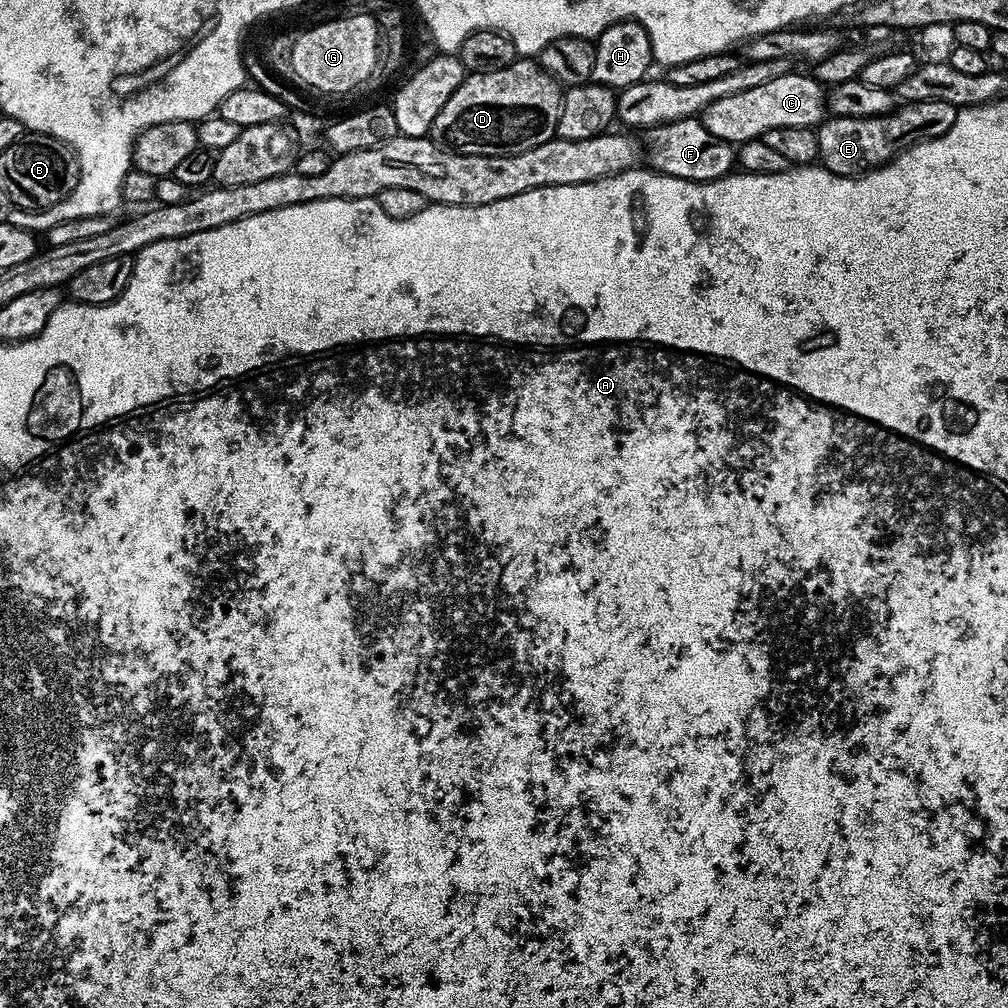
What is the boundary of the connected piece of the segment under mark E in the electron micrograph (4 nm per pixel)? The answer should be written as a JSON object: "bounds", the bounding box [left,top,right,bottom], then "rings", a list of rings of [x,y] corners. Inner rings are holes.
{"bounds":[816,102,957,176],"rings":[[[914,102],[901,103],[885,116],[871,116],[861,120],[825,119],[816,128],[819,163],[839,176],[862,176],[873,168],[890,163],[899,152],[946,134],[950,126],[954,126],[957,111],[954,106],[950,106],[950,102]]]}

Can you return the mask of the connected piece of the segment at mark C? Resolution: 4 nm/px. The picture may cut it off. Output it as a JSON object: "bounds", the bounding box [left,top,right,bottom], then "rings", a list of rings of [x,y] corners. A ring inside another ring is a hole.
{"bounds":[702,70,826,146],"rings":[[[793,70],[782,78],[774,78],[774,82],[765,82],[755,90],[742,90],[742,94],[730,94],[730,98],[710,102],[702,113],[706,130],[739,146],[748,140],[761,139],[766,130],[778,130],[782,126],[816,128],[826,116],[826,92],[811,74],[799,76],[798,72]]]}

